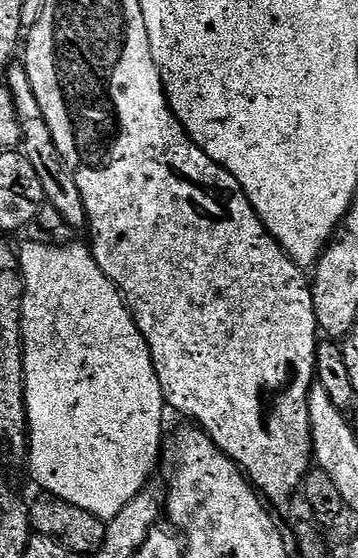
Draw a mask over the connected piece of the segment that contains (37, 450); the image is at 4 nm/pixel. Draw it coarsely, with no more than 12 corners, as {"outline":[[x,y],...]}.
{"outline":[[85,246],[20,247],[27,467],[104,523],[167,407]]}

